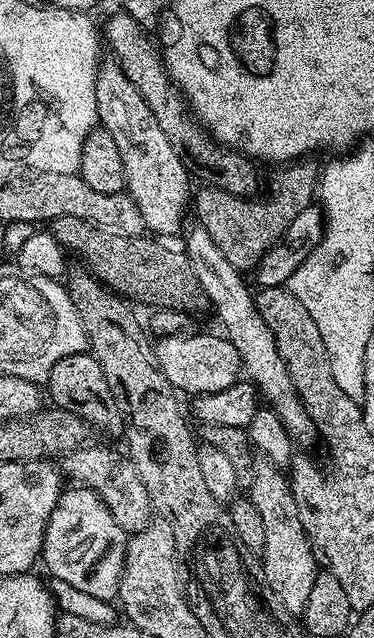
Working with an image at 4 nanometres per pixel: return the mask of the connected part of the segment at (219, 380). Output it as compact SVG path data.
M198 332L186 338L175 336L174 338L156 339L157 363L163 376L167 376L167 380L173 385L174 390L182 395L196 396L223 392L225 388L233 386L235 381L233 366L240 367L242 365L241 354L235 348L235 344L229 342L228 338L220 333L217 334Z

